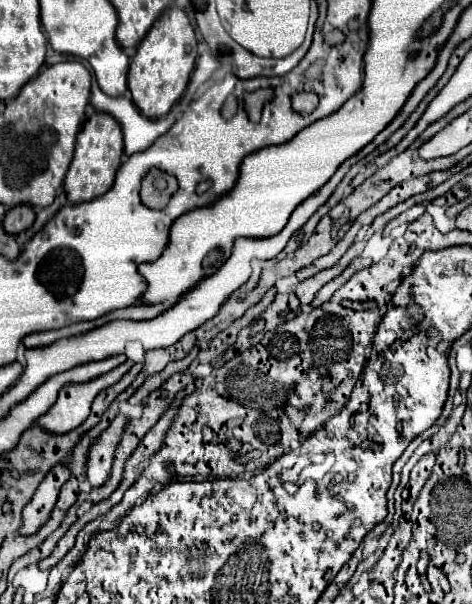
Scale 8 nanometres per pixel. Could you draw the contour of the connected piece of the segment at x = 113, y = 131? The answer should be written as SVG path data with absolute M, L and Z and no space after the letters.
M94 111L82 131L76 137L76 151L74 151L74 159L70 163L70 169L66 173L64 179L64 191L66 197L72 203L82 203L82 201L92 201L100 195L104 195L114 181L116 169L120 167L120 159L122 159L122 127L120 123L116 123L116 119L108 113L102 111Z

